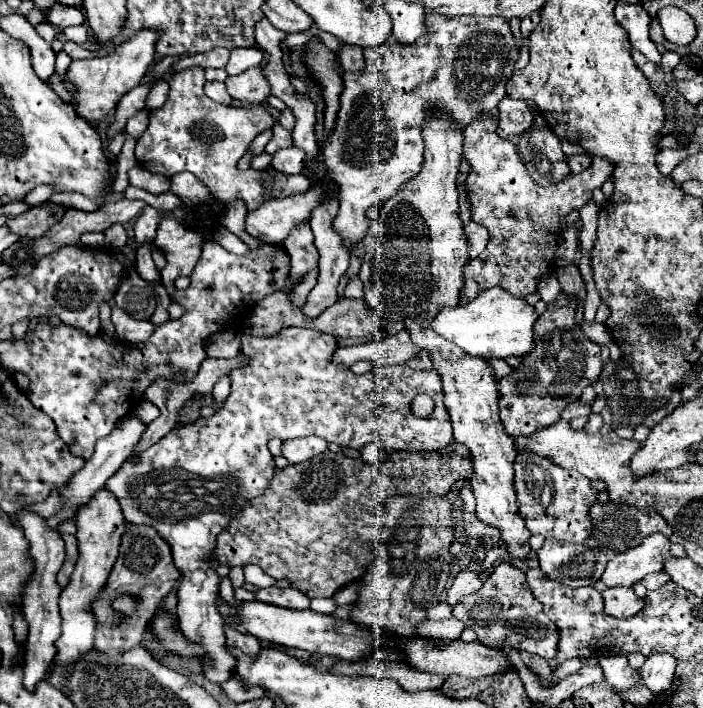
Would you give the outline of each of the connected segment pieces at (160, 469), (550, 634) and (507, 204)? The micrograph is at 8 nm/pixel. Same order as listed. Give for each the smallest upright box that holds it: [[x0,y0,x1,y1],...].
[[109,326,453,684],[453,562,559,660],[461,118,613,304]]

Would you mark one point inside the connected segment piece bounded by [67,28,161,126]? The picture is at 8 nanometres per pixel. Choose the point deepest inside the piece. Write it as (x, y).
(101, 81)

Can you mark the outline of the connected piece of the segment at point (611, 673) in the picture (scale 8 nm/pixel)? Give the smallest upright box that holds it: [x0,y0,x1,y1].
[601,654,641,692]

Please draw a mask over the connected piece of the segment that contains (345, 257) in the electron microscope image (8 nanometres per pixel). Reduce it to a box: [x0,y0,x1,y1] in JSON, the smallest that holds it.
[305,196,349,318]

